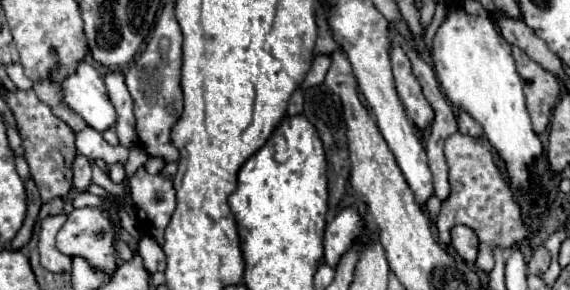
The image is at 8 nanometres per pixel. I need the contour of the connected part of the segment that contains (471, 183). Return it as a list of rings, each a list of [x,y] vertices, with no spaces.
[[[455,132],[445,142],[445,160],[449,166],[449,184],[451,194],[441,204],[441,212],[437,216],[439,240],[447,244],[449,228],[463,224],[469,226],[479,238],[479,254],[475,264],[477,268],[491,272],[493,270],[493,250],[497,247],[509,248],[523,242],[531,236],[531,230],[525,224],[525,216],[521,206],[515,202],[513,190],[507,180],[501,176],[495,160],[493,148],[485,136],[473,138],[461,132]]]

